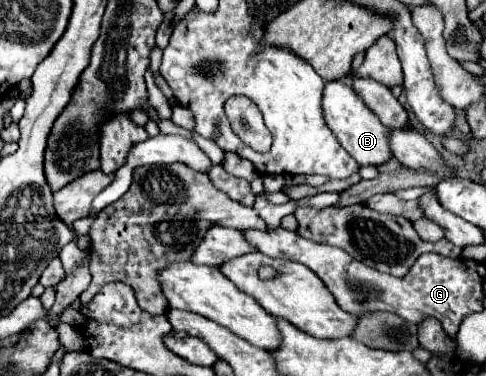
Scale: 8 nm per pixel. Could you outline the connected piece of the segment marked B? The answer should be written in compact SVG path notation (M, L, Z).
M332 80L324 84L322 94L322 112L324 122L332 130L332 134L338 138L340 146L358 162L358 164L372 164L378 166L392 158L392 152L388 148L388 128L378 120L374 112L370 112L360 96L344 82L344 80Z

